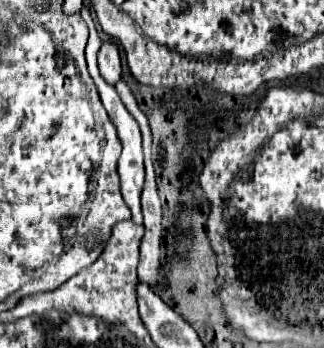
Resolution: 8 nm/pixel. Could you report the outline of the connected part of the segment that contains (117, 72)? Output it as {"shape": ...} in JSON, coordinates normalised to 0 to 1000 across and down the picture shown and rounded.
{"shape":[[[318,121],[306,144],[306,201],[312,201],[312,218],[330,230],[330,241],[343,247],[355,247],[373,230],[373,172],[355,126]]]}

